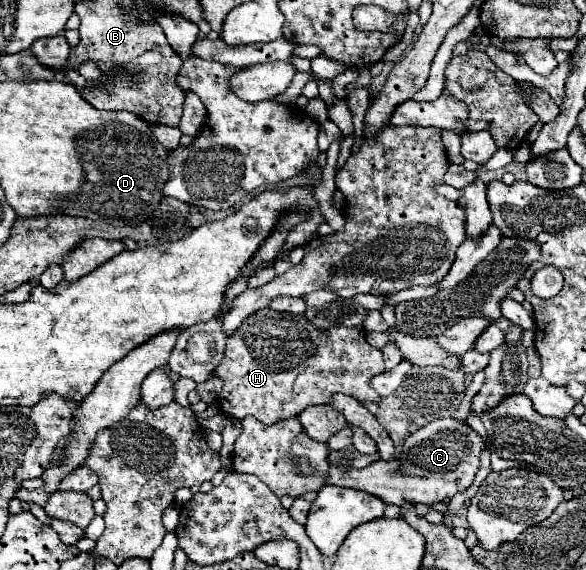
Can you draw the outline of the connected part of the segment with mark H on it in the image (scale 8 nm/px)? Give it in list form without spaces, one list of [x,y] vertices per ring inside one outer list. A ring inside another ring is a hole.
[[[262,309],[244,319],[244,323],[234,331],[234,335],[226,341],[224,359],[216,367],[216,375],[224,381],[220,391],[220,399],[226,403],[218,403],[220,411],[234,419],[254,417],[264,425],[274,425],[280,419],[298,417],[310,405],[326,405],[332,403],[336,393],[350,395],[360,403],[380,403],[380,395],[370,387],[370,379],[384,373],[382,351],[368,345],[364,329],[352,327],[334,327],[320,331],[316,329],[304,315],[280,313],[274,309]]]

